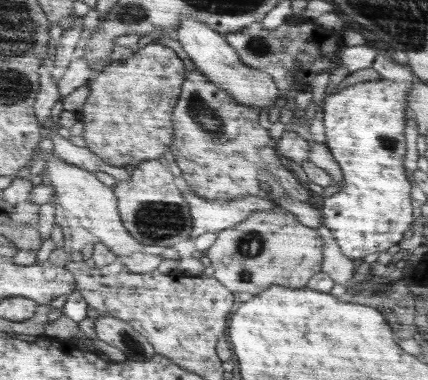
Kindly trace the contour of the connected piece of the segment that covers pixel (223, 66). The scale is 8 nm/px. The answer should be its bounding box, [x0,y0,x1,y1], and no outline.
[174,18,281,123]

